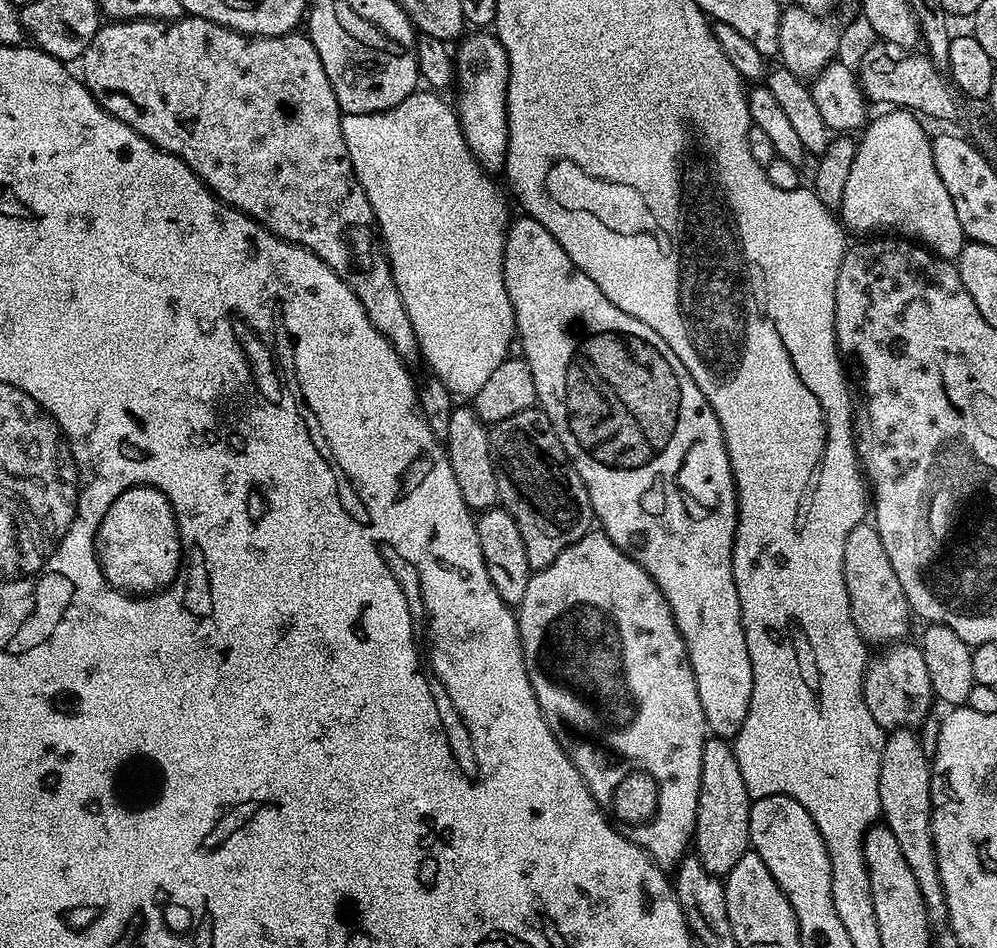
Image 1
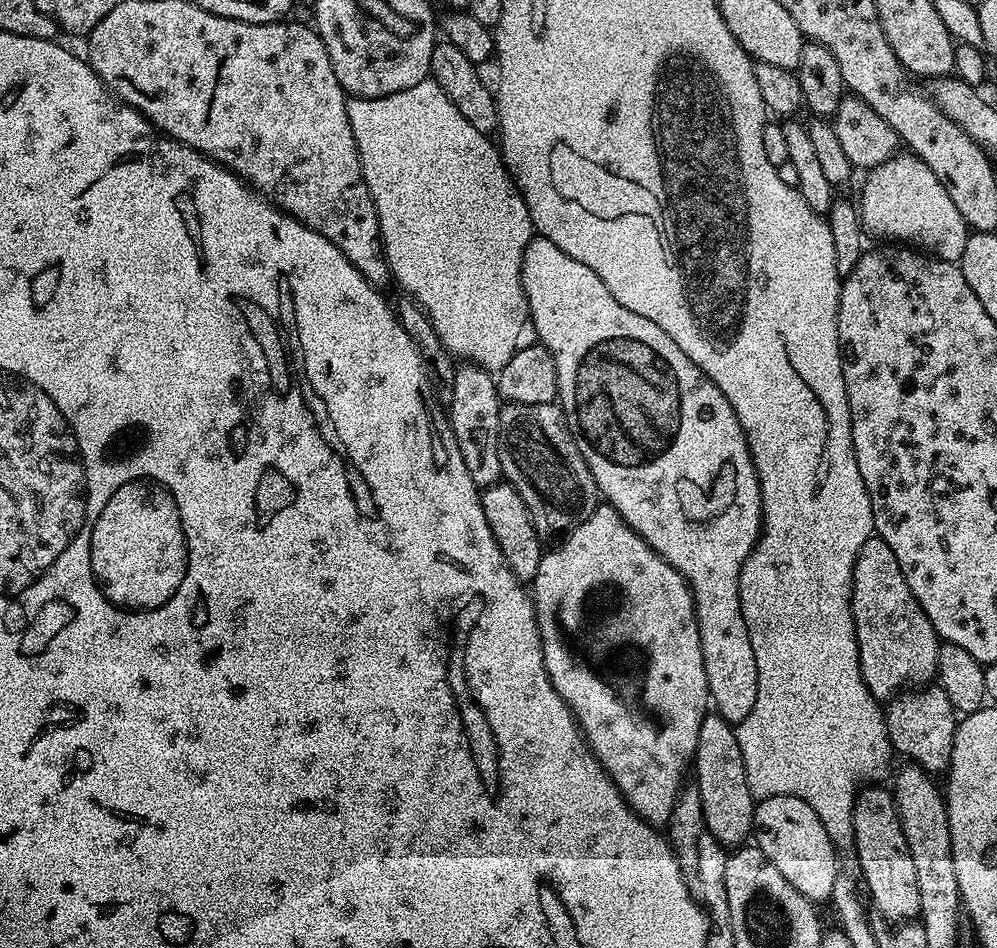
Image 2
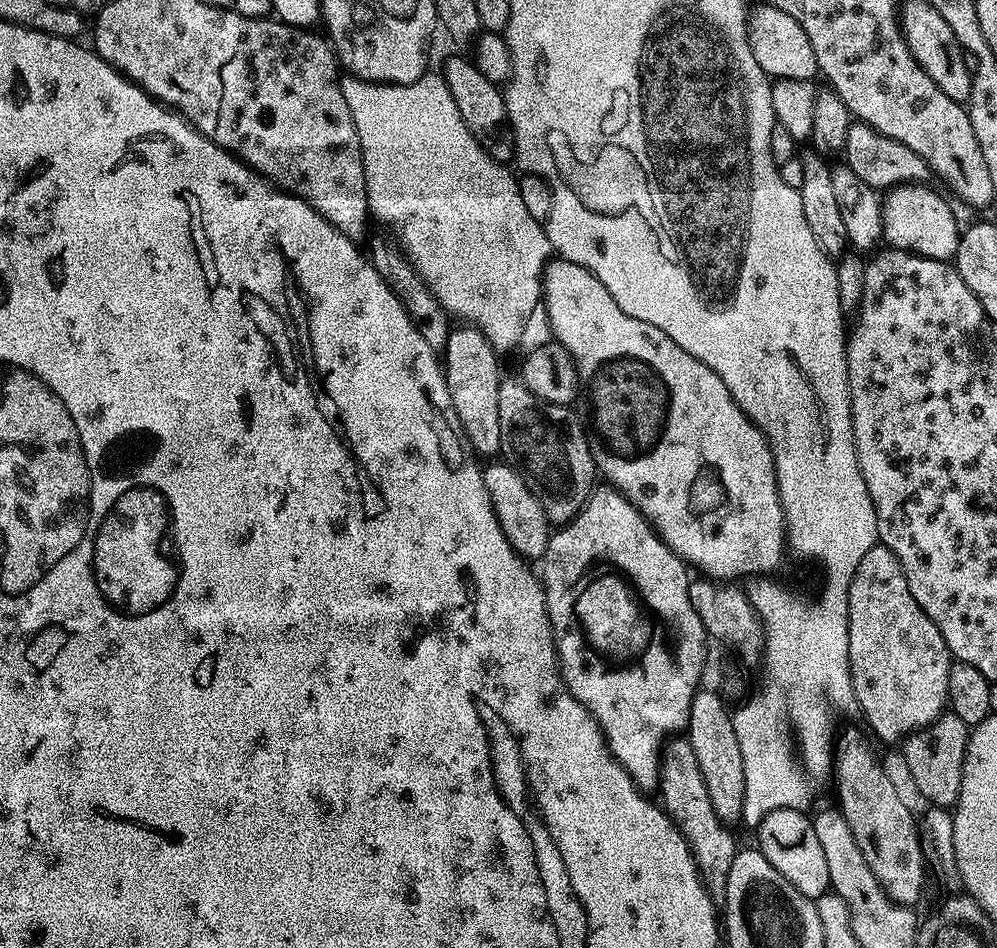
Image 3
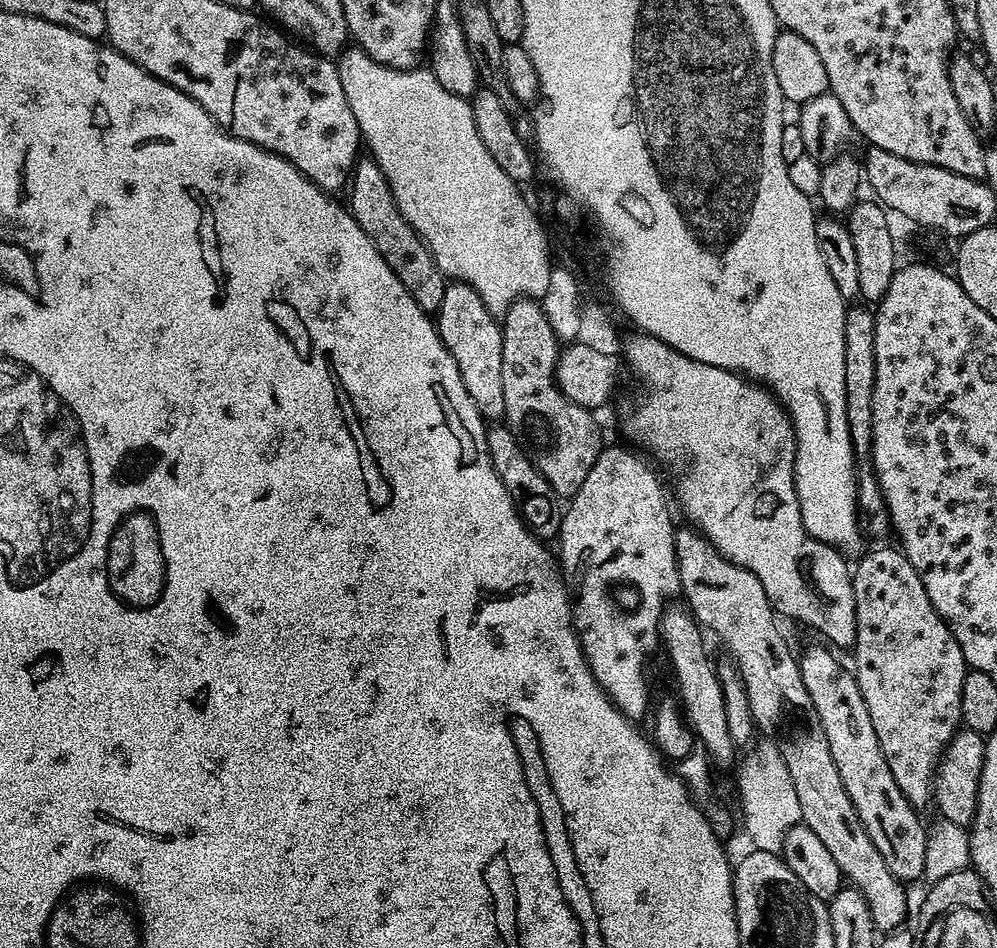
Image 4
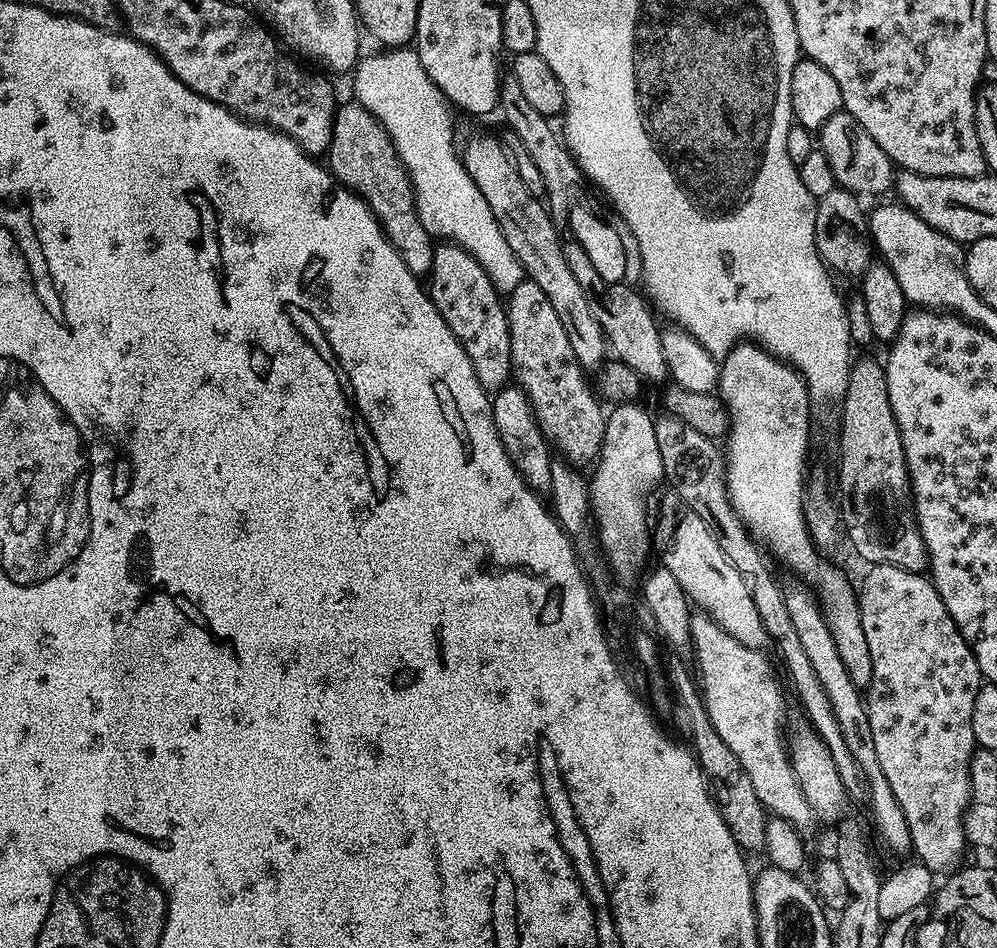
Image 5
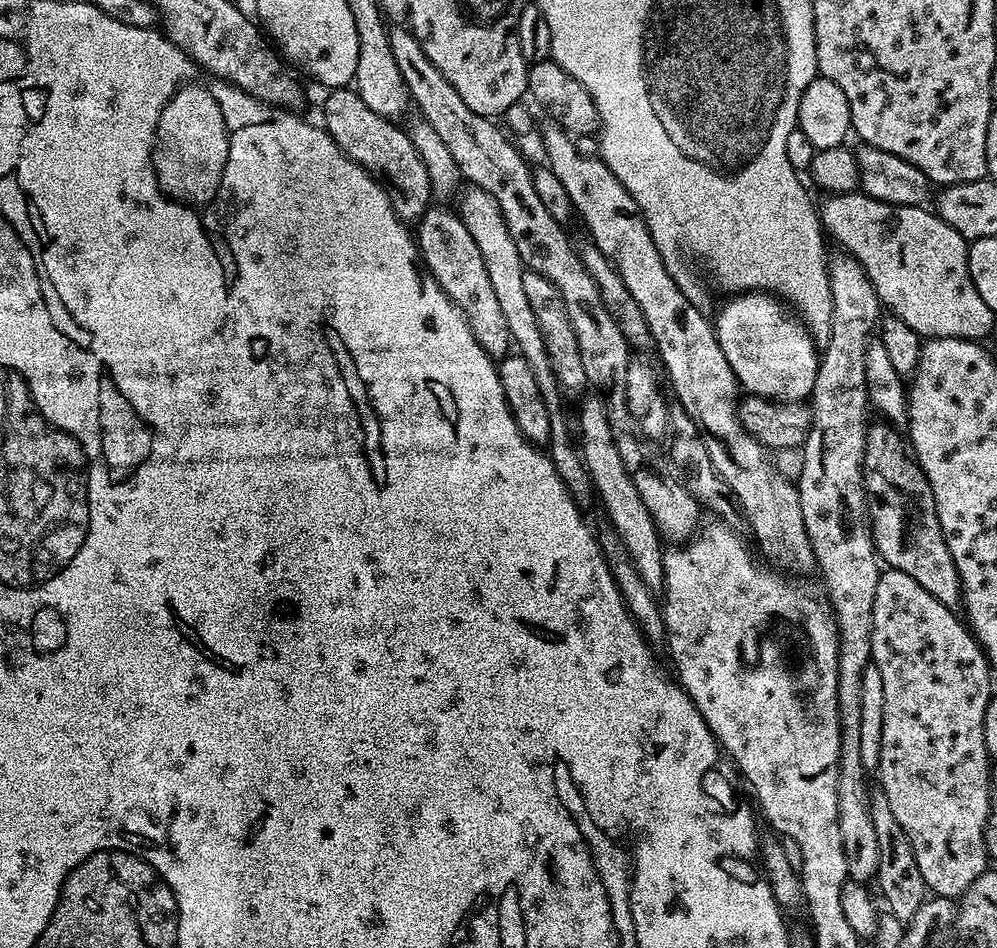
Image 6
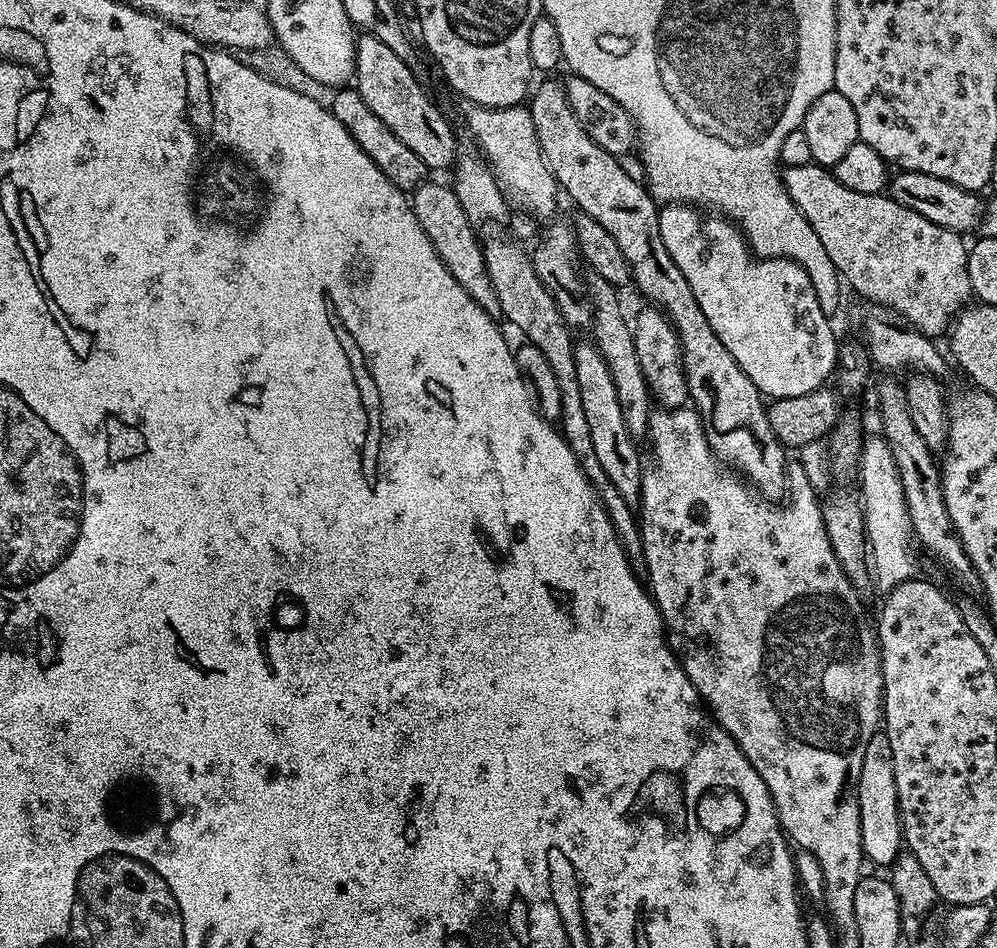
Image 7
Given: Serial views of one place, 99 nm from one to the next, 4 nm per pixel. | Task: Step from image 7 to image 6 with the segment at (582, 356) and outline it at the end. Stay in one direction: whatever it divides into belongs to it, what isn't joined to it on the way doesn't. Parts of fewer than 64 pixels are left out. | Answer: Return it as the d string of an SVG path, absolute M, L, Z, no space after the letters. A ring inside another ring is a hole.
M585 395L580 408L580 453L584 465L589 472L591 487L599 496L606 514L610 520L611 529L625 544L629 558L641 575L646 586L653 593L659 593L664 586L664 553L659 532L654 526L652 515L646 504L639 497L638 490L629 476L629 472L618 453L617 443L614 442L613 431L610 430L609 418L606 414L604 401L599 395ZM588 396L588 397L587 397ZM661 547L661 548L660 548Z

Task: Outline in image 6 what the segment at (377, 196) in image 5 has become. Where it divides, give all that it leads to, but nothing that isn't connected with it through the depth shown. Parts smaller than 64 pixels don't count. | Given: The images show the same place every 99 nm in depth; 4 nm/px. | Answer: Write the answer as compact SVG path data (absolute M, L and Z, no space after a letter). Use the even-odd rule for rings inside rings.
M355 87L333 88L327 95L328 97L324 100L324 121L322 121L324 131L330 134L330 138L354 163L366 169L384 187L384 193L390 198L390 206L398 214L400 220L419 222L433 203L434 193L428 167L426 162L422 162L411 135L405 129L403 132L396 125L399 123L370 110L370 106L366 106L366 102L362 102L362 98L356 93Z

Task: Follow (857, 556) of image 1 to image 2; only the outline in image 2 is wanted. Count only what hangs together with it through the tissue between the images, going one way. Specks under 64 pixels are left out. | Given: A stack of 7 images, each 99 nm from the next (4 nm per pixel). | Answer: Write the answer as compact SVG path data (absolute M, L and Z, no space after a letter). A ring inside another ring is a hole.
M875 534L865 542L862 550L858 550L858 558L854 562L852 617L856 627L856 645L860 655L862 678L865 686L877 702L884 702L887 696L893 695L892 697L895 697L897 693L909 686L927 685L935 677L936 663L942 641L936 635L930 618L926 618L922 606L914 598L910 586L906 586L906 578L898 566L898 558L894 558L894 550L890 550L890 546L886 546L882 537Z

